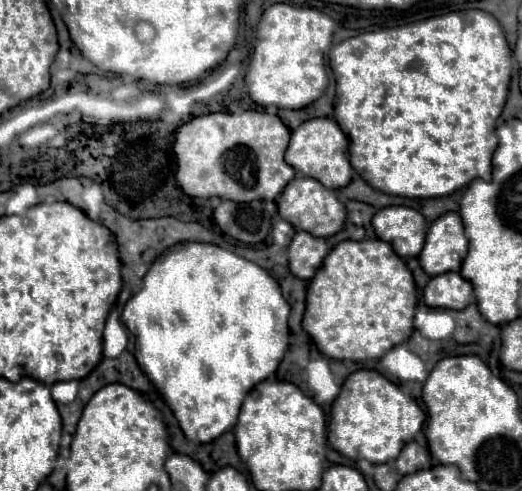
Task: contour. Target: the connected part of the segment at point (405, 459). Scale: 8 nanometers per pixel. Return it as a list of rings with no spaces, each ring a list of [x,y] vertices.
[[[416,442],[406,444],[406,448],[402,448],[400,456],[396,458],[396,468],[400,474],[410,474],[428,466],[430,466],[430,452],[418,446]]]

